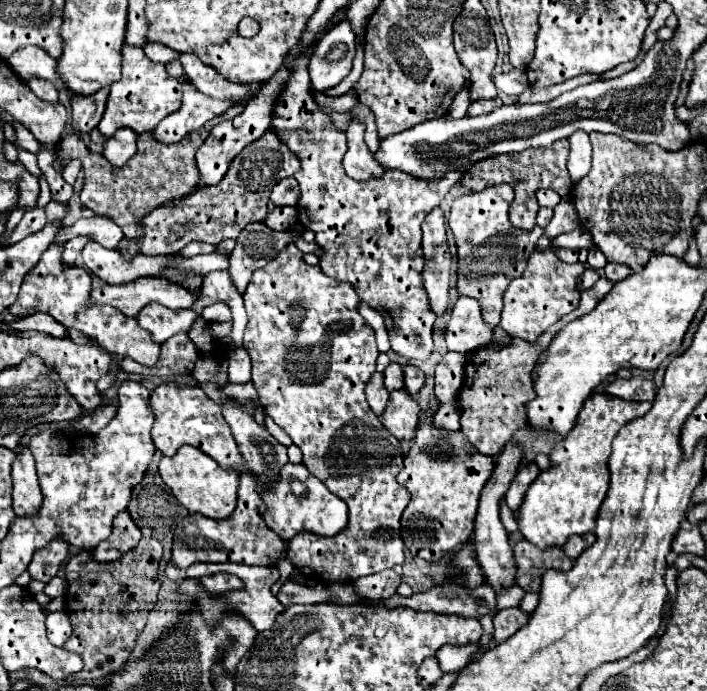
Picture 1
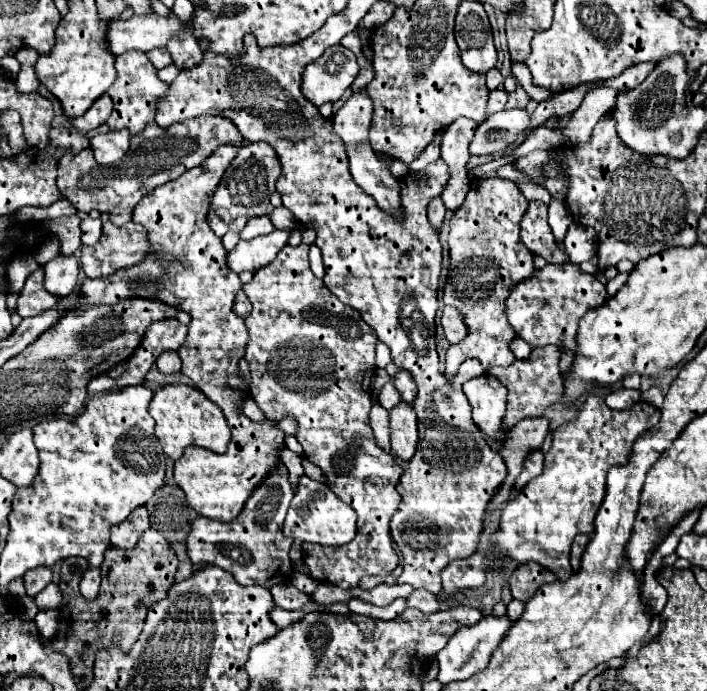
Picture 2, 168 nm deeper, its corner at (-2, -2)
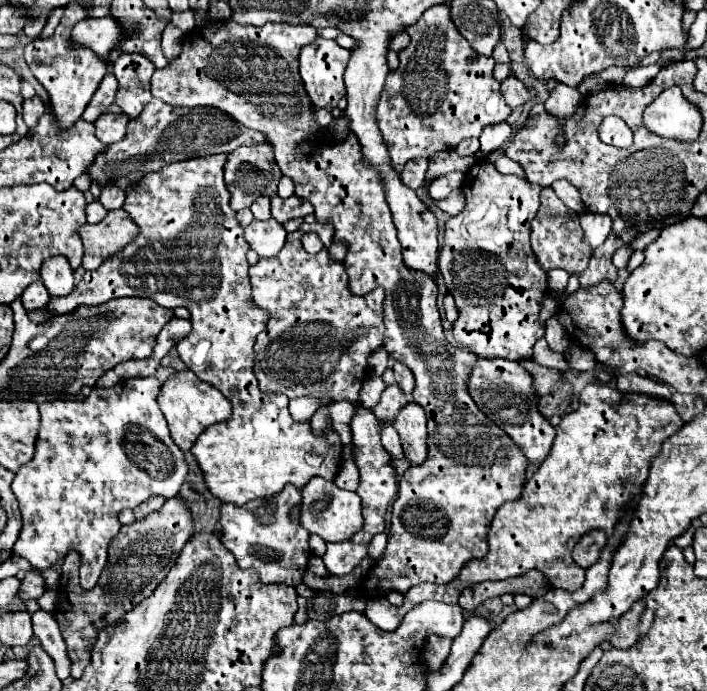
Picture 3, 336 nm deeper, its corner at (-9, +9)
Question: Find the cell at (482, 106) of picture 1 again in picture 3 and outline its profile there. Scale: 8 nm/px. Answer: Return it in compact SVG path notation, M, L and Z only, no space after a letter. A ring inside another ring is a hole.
M505 79L501 83L501 93L503 93L505 101L511 105L511 109L515 109L515 107L527 103L527 99L533 97L535 91L533 89L527 91L527 87L519 79Z

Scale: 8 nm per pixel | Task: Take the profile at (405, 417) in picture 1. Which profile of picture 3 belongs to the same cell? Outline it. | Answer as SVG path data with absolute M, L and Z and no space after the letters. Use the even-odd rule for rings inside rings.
M407 403L395 417L395 429L401 437L405 457L419 465L427 457L427 419L425 411L417 403Z

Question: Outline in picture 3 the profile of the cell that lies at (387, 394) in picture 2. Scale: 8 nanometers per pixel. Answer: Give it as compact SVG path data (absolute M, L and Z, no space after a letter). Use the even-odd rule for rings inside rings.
M393 383L393 385L389 385L385 391L383 391L383 395L381 395L381 401L373 407L373 413L375 413L375 417L379 419L379 421L393 421L395 419L395 415L399 413L399 409L403 407L403 405L407 405L409 403L409 399L405 397L405 393L401 391L401 387L397 385L397 383Z

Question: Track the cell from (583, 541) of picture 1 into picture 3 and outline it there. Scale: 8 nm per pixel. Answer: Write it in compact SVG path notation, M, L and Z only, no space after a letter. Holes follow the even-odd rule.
M593 529L593 531L585 533L585 535L577 541L577 545L575 545L575 549L573 549L573 559L575 559L575 563L581 565L583 569L591 567L591 565L599 559L599 551L603 549L605 541L607 541L607 535L605 535L605 531L601 531L601 529Z

